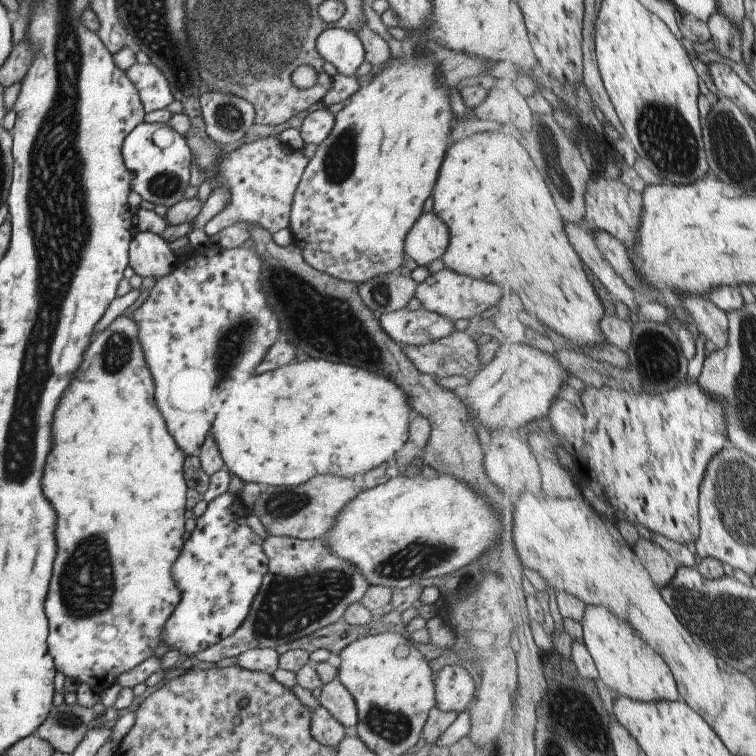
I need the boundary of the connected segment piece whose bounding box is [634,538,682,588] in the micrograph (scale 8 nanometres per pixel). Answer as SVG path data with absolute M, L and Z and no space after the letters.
M640 539L634 546L634 550L661 588L668 586L676 578L679 568L682 566L668 546L660 546L653 539Z

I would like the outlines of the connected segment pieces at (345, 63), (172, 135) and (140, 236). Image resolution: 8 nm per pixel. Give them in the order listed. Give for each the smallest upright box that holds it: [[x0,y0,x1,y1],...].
[[315,26,365,76],[121,122,193,208],[129,231,178,283]]

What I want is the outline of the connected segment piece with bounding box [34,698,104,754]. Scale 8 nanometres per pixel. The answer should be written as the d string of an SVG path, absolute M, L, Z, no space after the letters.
M101 698L92 709L83 708L77 703L72 706L53 706L34 733L42 740L48 741L56 751L72 754L88 730L87 724L91 720L95 721L101 712L104 712Z

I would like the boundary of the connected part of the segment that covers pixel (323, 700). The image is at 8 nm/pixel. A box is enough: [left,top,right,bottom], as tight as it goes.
[319,678,358,730]

